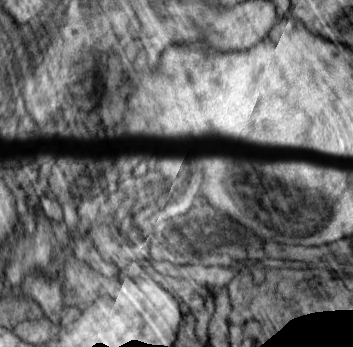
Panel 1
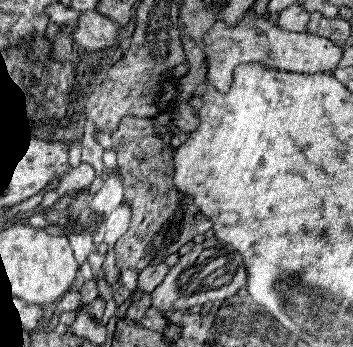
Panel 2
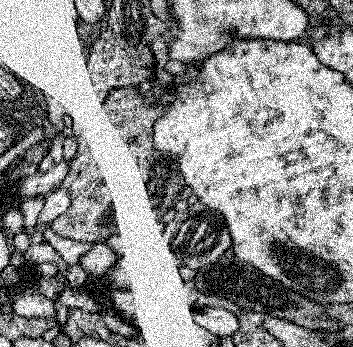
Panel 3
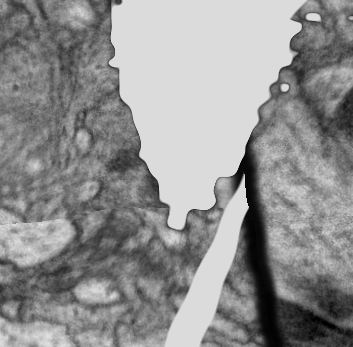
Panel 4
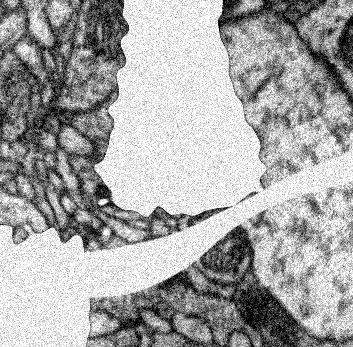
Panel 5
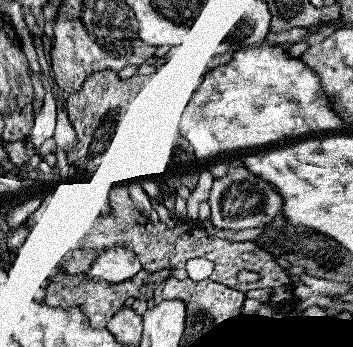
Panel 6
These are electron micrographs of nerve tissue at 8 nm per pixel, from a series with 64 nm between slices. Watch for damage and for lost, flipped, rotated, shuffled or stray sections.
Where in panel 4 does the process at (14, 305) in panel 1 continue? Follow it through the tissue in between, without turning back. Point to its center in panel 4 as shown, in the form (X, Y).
(76, 317)

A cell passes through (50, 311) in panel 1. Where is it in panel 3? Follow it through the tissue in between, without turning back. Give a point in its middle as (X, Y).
(29, 303)

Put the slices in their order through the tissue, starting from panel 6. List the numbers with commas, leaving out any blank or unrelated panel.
6, 5, 4, 3, 2, 1

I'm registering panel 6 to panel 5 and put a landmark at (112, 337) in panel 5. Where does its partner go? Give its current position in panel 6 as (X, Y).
(132, 279)

